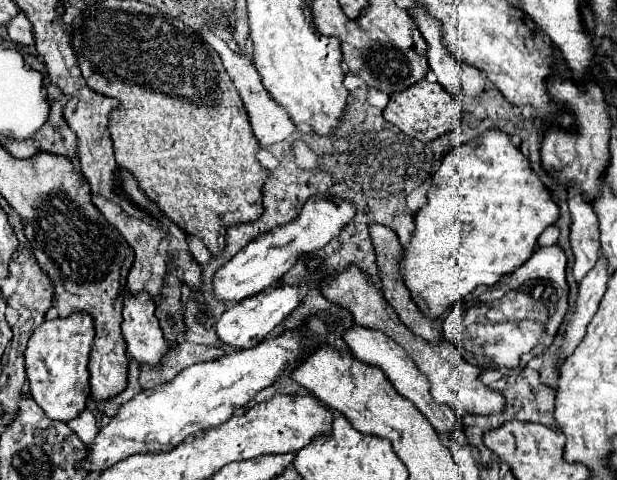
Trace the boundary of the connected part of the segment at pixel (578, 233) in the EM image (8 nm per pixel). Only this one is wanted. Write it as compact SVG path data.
M579 193L569 199L571 213L571 233L569 243L573 251L573 279L579 283L597 263L599 259L599 227L593 205L587 205Z

